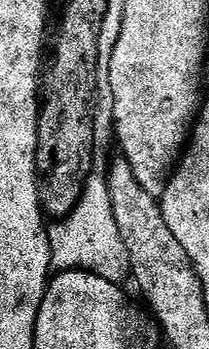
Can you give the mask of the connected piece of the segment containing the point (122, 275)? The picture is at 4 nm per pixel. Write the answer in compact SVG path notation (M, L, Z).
M107 176L88 178L78 207L74 207L70 216L57 220L49 228L48 238L53 270L82 269L107 281L124 283L129 280L128 252L118 235L118 223L114 223Z

